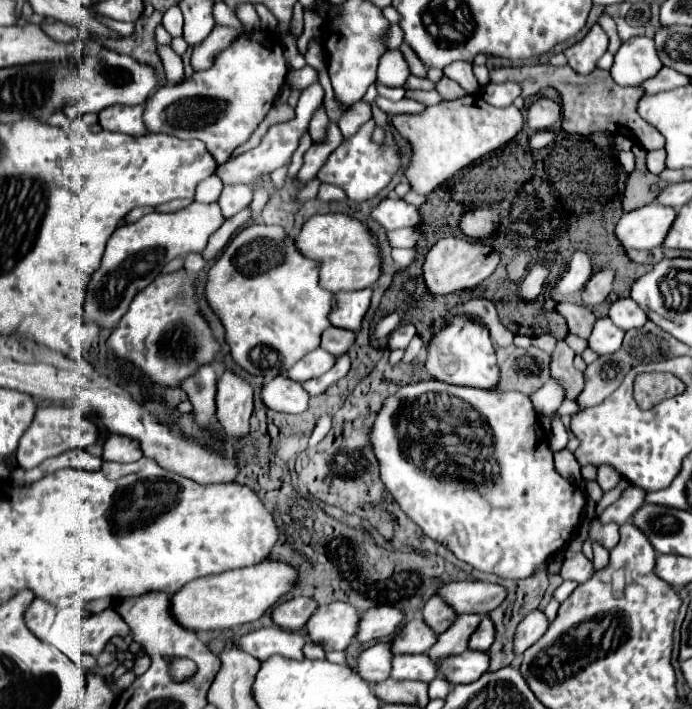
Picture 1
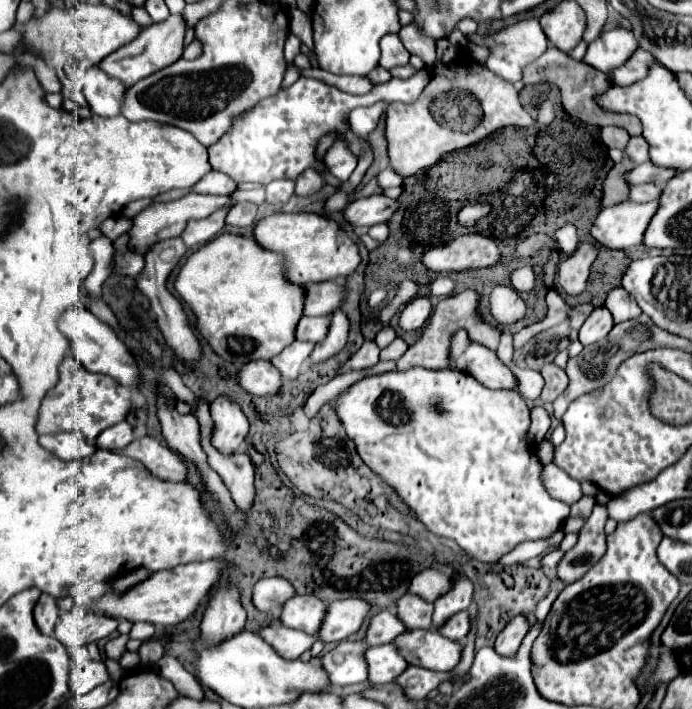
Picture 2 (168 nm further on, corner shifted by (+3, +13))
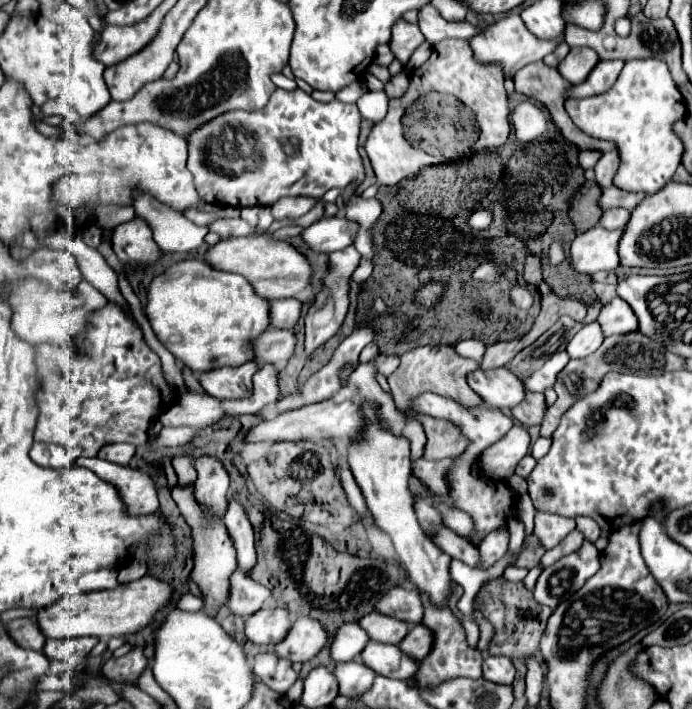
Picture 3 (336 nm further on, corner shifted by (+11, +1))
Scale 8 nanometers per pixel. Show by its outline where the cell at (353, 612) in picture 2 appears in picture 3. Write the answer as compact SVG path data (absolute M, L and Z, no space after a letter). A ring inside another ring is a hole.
M303 616L293 622L285 640L281 640L281 644L275 644L275 654L291 662L305 662L313 658L327 642L329 636L323 624Z

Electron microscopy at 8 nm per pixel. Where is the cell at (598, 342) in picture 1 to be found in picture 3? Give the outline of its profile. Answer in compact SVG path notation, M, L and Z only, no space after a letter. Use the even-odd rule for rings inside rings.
M597 322L585 324L569 342L567 352L571 358L585 358L603 344L603 334Z

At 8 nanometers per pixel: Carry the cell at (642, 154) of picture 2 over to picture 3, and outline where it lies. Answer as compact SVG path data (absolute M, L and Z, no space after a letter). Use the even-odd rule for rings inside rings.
M611 150L611 152L605 152L601 154L599 162L595 164L595 182L599 188L609 188L611 186L611 180L619 168L619 152L617 150Z

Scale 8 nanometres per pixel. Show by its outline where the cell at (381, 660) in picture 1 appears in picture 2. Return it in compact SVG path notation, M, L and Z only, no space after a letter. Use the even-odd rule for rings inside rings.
M343 640L337 644L337 648L321 658L321 664L329 672L329 680L333 686L341 688L347 684L359 684L369 680L369 670L365 664L367 648L369 646L365 644L365 640Z

